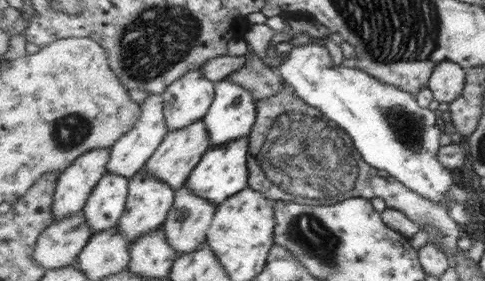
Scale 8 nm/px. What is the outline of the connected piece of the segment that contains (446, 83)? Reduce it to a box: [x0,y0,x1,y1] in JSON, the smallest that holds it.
[429,61,467,104]

